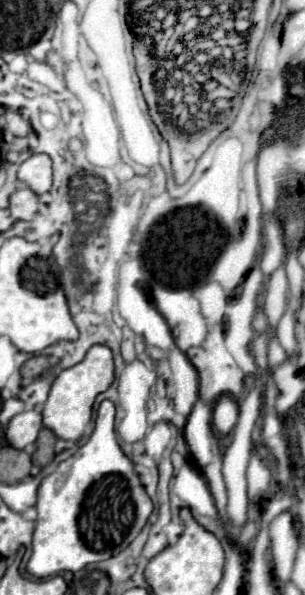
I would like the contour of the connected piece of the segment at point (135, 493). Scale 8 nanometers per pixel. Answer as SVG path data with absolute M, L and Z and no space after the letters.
M104 400L96 412L96 428L88 442L78 448L76 454L62 460L56 470L46 476L38 488L38 502L36 502L38 518L34 528L34 542L32 542L32 556L26 564L26 570L36 578L56 576L58 572L70 570L78 572L84 566L100 560L108 560L110 556L120 554L128 548L128 544L138 536L144 528L148 516L152 514L152 500L148 498L144 486L134 472L134 464L124 456L116 432L114 432L114 404Z

